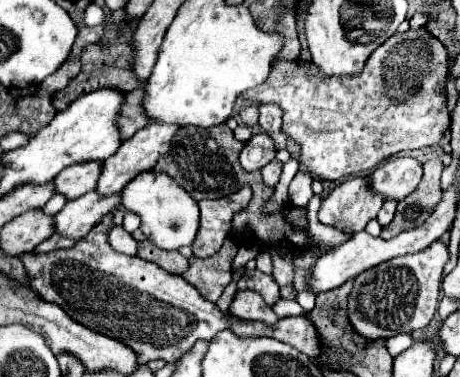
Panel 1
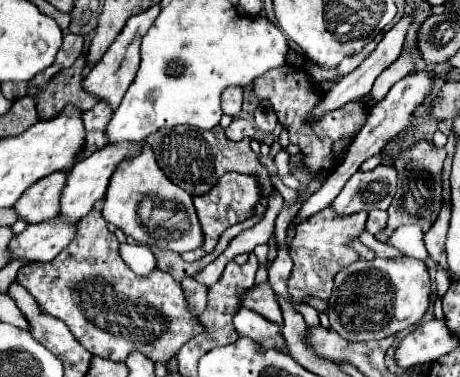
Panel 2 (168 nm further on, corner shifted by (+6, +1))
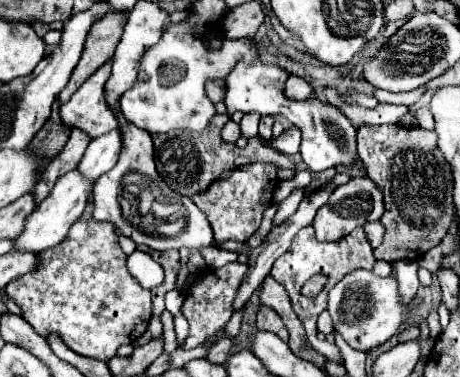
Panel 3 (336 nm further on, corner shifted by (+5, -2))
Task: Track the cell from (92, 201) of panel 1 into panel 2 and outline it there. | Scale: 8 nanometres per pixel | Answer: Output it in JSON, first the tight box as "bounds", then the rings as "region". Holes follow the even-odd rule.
{"bounds":[9,218,75,264],"region":[[[57,218],[45,224],[33,224],[9,242],[11,260],[27,260],[29,264],[51,262],[75,236],[75,224],[57,224]]]}

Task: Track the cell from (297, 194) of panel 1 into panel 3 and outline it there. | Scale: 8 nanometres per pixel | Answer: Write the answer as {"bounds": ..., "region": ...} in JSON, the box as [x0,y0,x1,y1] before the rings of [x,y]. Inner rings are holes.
{"bounds":[272,125,302,155],"region":[[[292,125],[292,127],[286,129],[278,139],[272,139],[272,147],[274,147],[276,151],[286,153],[286,155],[294,155],[294,153],[298,153],[300,139],[302,139],[302,135],[300,135],[298,127]]]}

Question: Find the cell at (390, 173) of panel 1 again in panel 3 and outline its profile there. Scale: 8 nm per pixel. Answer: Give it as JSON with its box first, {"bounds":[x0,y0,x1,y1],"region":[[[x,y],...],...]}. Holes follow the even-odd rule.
{"bounds":[314,177,384,241],"region":[[[354,177],[348,183],[340,185],[330,201],[318,209],[316,219],[314,219],[314,229],[316,229],[316,237],[320,241],[334,241],[340,239],[344,235],[348,235],[352,229],[362,227],[368,221],[378,221],[384,213],[384,195],[382,189],[370,179],[370,177]]]}

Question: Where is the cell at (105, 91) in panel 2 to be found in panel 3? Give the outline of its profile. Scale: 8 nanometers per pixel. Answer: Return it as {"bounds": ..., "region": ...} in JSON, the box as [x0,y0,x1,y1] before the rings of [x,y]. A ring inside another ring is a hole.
{"bounds":[60,59,118,137],"region":[[[112,59],[108,63],[104,63],[72,97],[68,103],[64,103],[60,109],[62,109],[62,123],[66,123],[68,127],[78,127],[82,131],[86,131],[90,137],[100,137],[104,135],[106,131],[112,131],[114,127],[118,127],[118,119],[114,115],[114,109],[106,103],[106,97],[104,97],[104,85],[110,77],[110,65],[112,65]]]}

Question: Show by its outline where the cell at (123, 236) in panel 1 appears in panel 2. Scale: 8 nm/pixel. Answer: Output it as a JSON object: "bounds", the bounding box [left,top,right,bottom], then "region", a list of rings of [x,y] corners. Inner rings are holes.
{"bounds":[121,244,157,276],"region":[[[121,244],[121,258],[137,276],[149,276],[157,268],[157,260],[149,246]]]}

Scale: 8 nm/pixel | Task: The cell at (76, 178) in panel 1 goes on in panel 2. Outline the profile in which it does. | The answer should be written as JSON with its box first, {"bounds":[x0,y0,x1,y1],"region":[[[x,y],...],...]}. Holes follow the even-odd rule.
{"bounds":[13,172,65,224],"region":[[[55,172],[53,176],[45,176],[27,188],[23,196],[15,202],[13,210],[19,220],[27,224],[39,224],[57,216],[57,196],[61,196],[61,188],[65,186],[65,172]]]}

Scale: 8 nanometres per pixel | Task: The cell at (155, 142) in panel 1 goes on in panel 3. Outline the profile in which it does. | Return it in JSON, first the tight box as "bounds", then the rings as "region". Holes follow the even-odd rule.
{"bounds":[14,169,94,251],"region":[[[78,169],[68,171],[66,175],[62,175],[56,181],[50,195],[26,219],[26,227],[24,227],[22,235],[14,241],[14,249],[44,251],[44,249],[50,249],[50,247],[62,243],[62,239],[66,237],[66,231],[70,231],[70,227],[78,221],[78,217],[86,209],[88,197],[92,195],[92,189],[94,189],[94,183],[90,183],[90,179],[82,179],[82,175],[78,175]]]}

